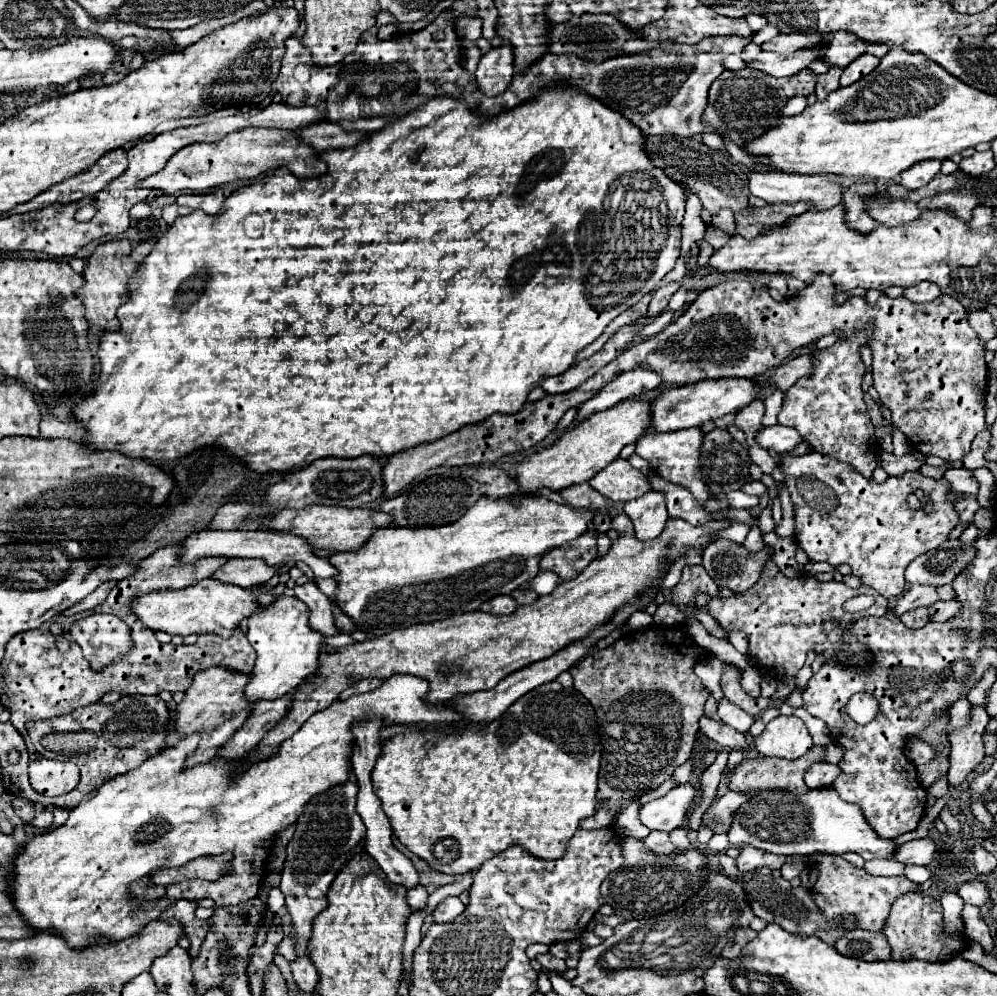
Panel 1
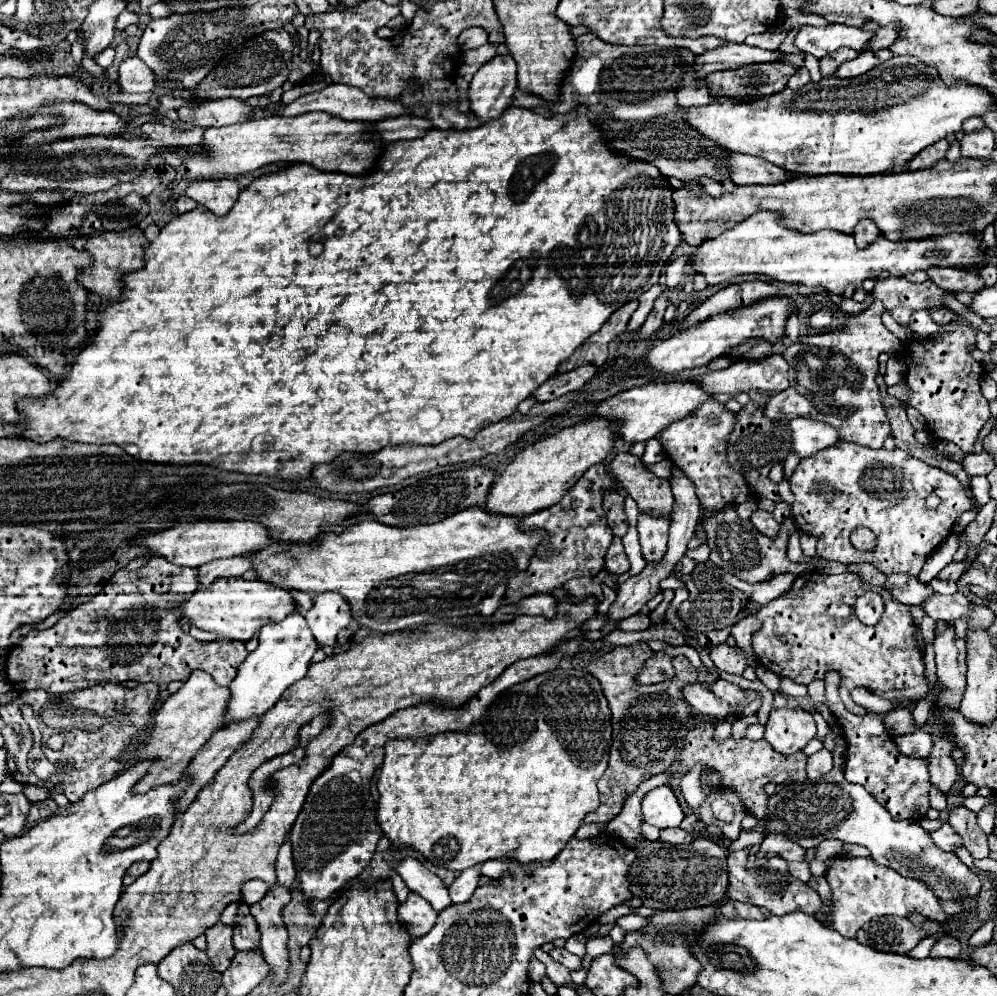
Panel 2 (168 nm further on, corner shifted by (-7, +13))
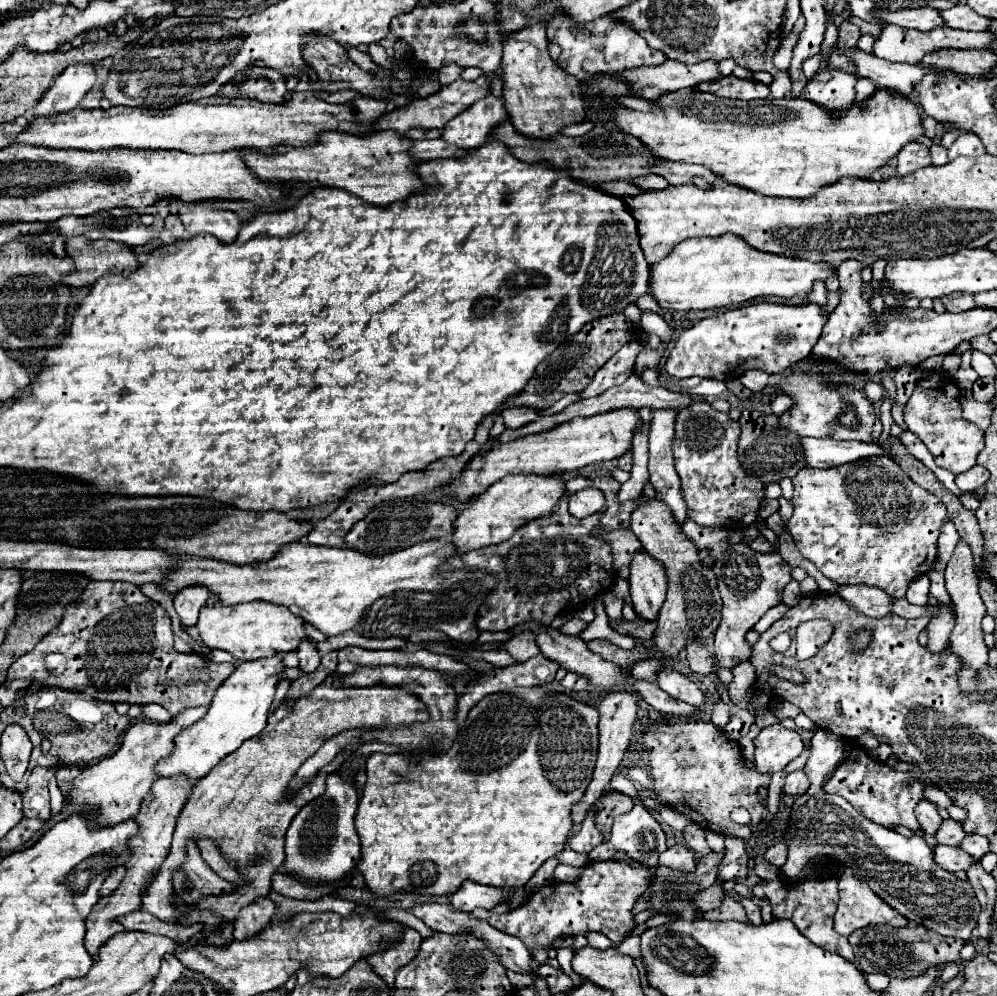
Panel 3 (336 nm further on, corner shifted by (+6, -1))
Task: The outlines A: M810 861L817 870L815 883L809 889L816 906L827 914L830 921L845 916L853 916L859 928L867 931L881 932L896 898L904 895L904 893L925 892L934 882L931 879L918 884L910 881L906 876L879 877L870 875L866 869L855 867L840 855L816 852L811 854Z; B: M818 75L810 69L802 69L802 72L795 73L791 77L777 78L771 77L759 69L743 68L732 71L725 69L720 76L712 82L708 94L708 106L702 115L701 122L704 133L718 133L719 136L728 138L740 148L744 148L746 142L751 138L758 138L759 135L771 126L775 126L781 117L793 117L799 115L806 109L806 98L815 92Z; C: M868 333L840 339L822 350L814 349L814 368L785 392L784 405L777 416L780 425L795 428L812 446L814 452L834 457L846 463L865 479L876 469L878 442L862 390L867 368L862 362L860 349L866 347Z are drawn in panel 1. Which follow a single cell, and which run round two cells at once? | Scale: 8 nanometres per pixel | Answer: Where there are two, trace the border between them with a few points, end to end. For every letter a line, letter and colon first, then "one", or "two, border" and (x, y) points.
A: one
B: two, border (805, 98), (800, 95), (793, 96), (781, 110), (780, 114), (782, 116)
C: one

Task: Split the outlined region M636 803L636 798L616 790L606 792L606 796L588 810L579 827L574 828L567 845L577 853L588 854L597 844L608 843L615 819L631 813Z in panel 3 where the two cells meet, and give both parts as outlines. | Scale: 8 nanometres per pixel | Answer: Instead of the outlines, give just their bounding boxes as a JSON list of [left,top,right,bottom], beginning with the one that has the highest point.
[[596,790,638,843],[567,806,603,854]]

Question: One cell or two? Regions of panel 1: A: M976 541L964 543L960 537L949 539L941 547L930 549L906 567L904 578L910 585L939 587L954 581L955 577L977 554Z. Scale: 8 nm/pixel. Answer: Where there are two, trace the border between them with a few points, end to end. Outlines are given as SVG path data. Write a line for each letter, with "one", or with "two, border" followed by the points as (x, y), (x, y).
A: one

